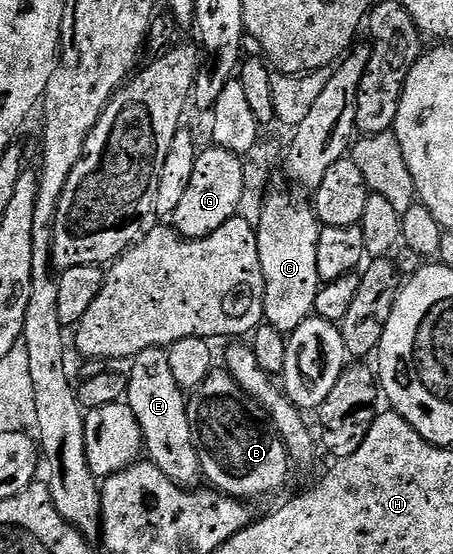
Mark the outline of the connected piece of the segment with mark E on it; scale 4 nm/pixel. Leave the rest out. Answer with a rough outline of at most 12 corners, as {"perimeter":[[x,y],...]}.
{"perimeter":[[168,358],[129,361],[125,403],[149,463],[187,490],[203,475],[188,396]]}

